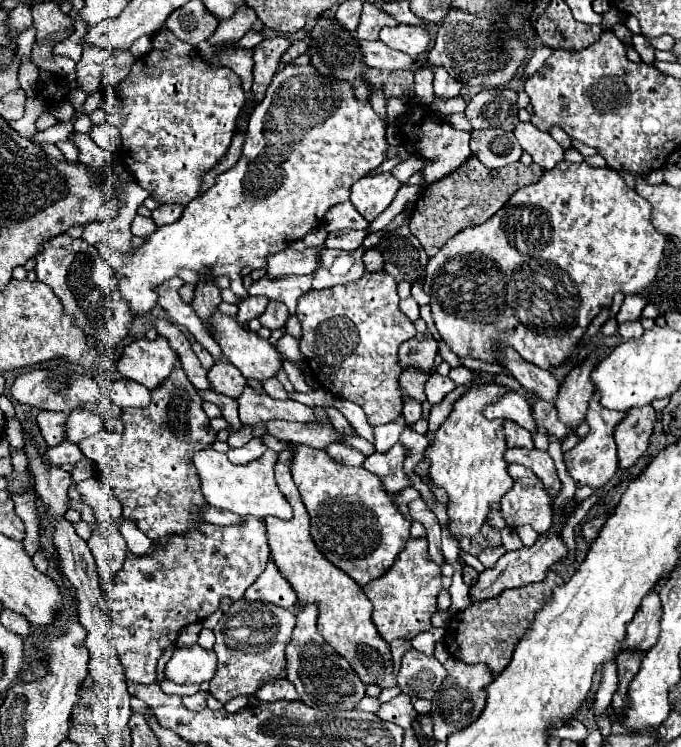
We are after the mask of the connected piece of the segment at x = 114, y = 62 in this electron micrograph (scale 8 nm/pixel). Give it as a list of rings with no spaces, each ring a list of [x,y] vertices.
[[[83,48],[83,56],[77,62],[77,86],[87,94],[95,94],[101,86],[101,74],[107,66],[133,66],[135,56],[131,52],[115,52],[109,54],[103,48]]]

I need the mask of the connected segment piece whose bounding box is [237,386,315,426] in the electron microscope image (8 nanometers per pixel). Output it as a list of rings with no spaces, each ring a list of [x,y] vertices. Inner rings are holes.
[[[245,388],[243,394],[237,398],[239,402],[239,418],[241,422],[249,422],[251,426],[257,422],[267,422],[267,420],[289,420],[289,422],[315,422],[315,412],[299,402],[293,400],[273,400],[267,394],[259,394],[253,388]]]

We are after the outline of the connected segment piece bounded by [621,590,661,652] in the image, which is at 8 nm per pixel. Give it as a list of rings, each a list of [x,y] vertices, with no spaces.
[[[655,590],[643,600],[643,606],[633,618],[633,622],[629,622],[627,636],[625,636],[625,648],[621,650],[637,650],[637,652],[651,650],[659,634],[659,616],[661,616],[661,602]]]

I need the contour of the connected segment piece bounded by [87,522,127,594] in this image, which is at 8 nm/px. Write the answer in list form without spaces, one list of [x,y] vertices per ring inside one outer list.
[[[97,522],[97,530],[99,534],[91,536],[87,544],[97,562],[97,572],[99,572],[103,594],[109,594],[109,586],[113,586],[113,578],[121,570],[127,558],[127,546],[115,526]]]

